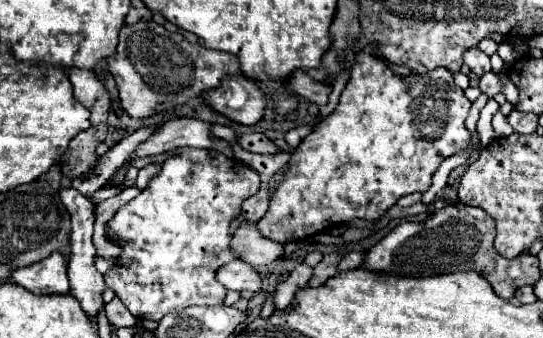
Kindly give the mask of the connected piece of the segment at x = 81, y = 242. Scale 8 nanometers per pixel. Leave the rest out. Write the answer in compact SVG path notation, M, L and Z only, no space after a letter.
M63 188L61 190L61 202L67 206L67 210L71 214L71 260L69 260L69 284L71 284L71 290L69 290L69 294L81 302L81 306L85 308L87 314L97 316L97 310L103 304L101 294L105 290L105 280L93 266L95 246L93 246L91 238L93 238L95 206L87 196L79 194L75 188Z

